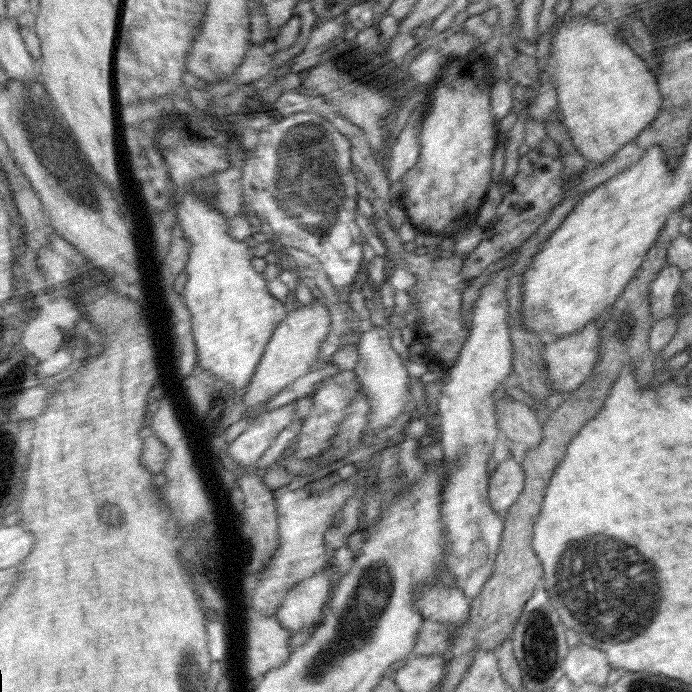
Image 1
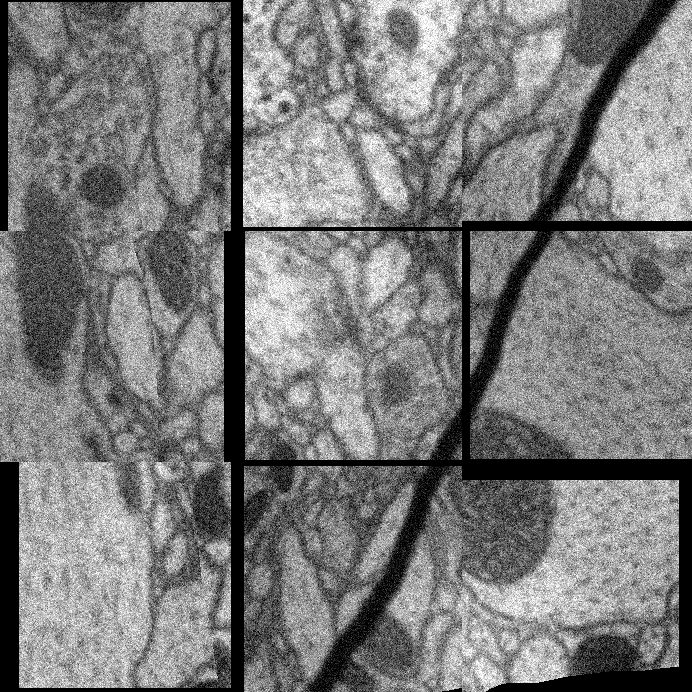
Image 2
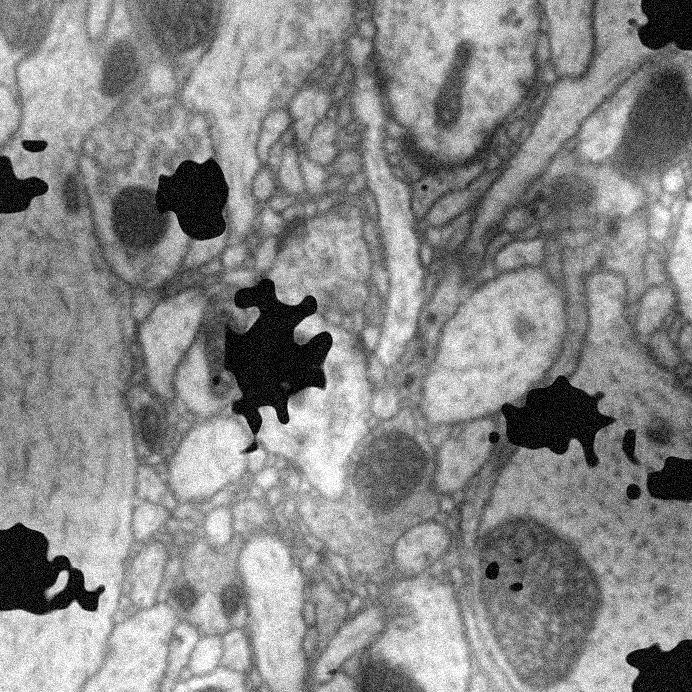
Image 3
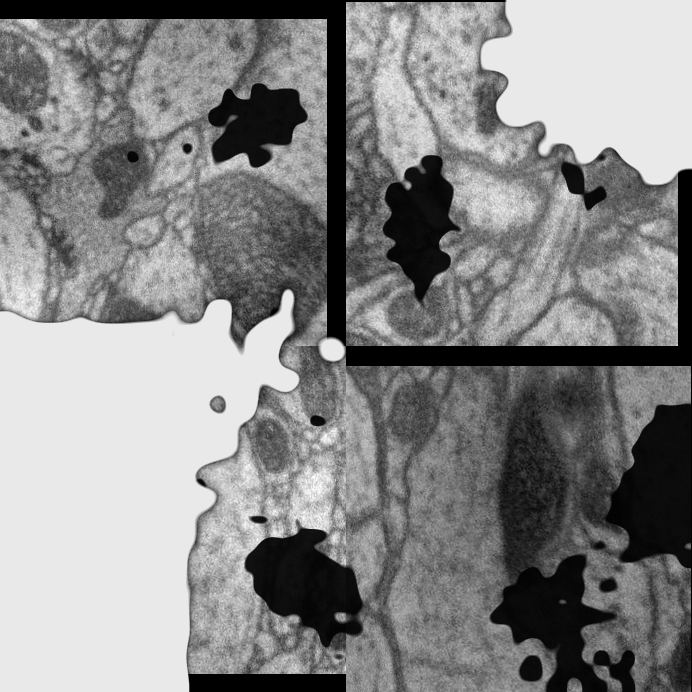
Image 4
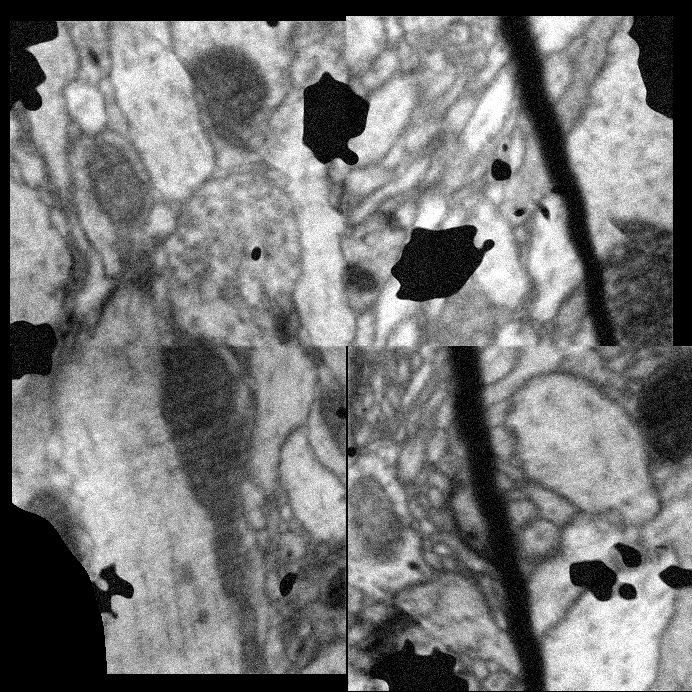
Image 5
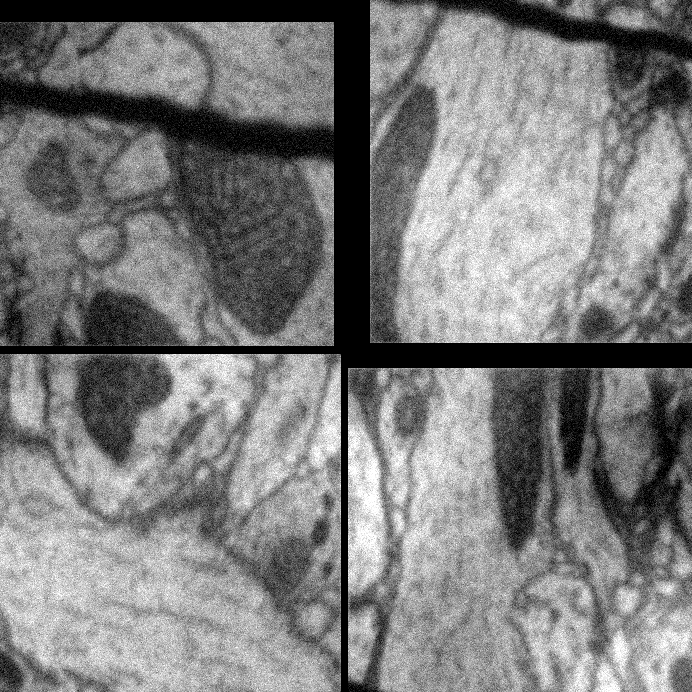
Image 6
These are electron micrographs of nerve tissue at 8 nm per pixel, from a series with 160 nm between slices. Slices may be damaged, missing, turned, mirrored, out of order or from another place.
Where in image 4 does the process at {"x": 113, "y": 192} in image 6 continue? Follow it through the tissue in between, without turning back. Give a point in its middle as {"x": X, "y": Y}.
{"x": 174, "y": 166}

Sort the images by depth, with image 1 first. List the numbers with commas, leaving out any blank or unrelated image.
1, 5, 2, 3, 4, 6

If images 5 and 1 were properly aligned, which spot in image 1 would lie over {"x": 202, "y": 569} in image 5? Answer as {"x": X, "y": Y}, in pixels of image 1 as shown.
{"x": 134, "y": 511}

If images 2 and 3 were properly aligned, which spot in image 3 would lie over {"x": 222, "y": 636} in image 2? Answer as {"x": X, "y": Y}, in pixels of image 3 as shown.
{"x": 196, "y": 691}

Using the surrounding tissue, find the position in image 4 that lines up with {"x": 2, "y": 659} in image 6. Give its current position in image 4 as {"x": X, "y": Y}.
{"x": 372, "y": 230}

